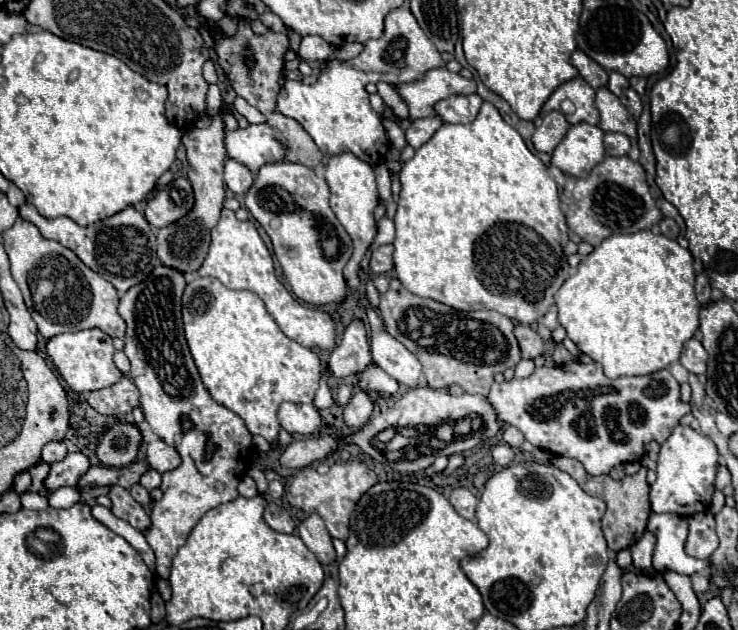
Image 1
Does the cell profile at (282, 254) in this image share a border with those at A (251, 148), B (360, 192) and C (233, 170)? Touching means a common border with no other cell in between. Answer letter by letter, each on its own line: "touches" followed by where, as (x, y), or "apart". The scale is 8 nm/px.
A: touches (269, 164)
B: touches (343, 228)
C: touches (249, 187)

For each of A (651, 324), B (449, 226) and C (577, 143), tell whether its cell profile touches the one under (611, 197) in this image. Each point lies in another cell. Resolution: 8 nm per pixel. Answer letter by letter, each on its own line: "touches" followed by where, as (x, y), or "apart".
A: touches (623, 233)
B: touches (563, 213)
C: touches (589, 171)

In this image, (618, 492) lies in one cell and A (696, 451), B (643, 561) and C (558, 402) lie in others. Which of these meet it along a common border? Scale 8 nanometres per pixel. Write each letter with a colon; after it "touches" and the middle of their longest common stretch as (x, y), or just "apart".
A: touches (649, 499)
B: touches (638, 538)
C: touches (581, 464)

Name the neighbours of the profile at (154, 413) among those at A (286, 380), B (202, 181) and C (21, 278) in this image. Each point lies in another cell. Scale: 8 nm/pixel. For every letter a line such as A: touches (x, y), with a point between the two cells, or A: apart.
A: touches (197, 369)
B: touches (175, 268)
C: touches (121, 317)

